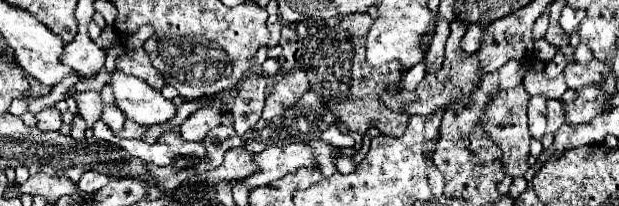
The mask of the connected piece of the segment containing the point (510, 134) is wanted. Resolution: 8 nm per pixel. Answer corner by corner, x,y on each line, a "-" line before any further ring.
516,85
514,89
508,91
496,91
488,105
484,115
480,117
480,125
486,131
486,135
492,139
494,145
500,147
502,151
502,171
510,177
522,177
528,171
528,155
530,155
530,135
528,135
528,91
524,89
524,85

